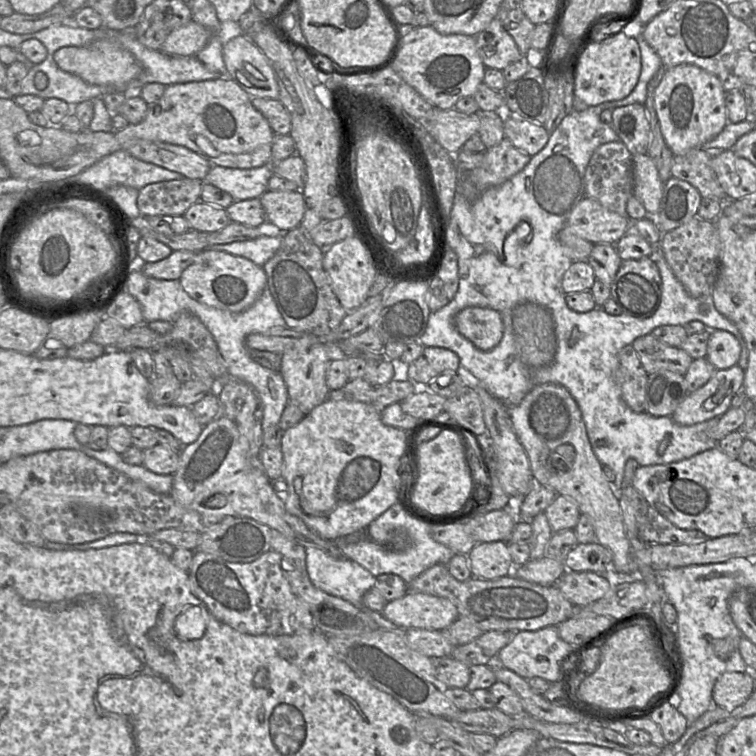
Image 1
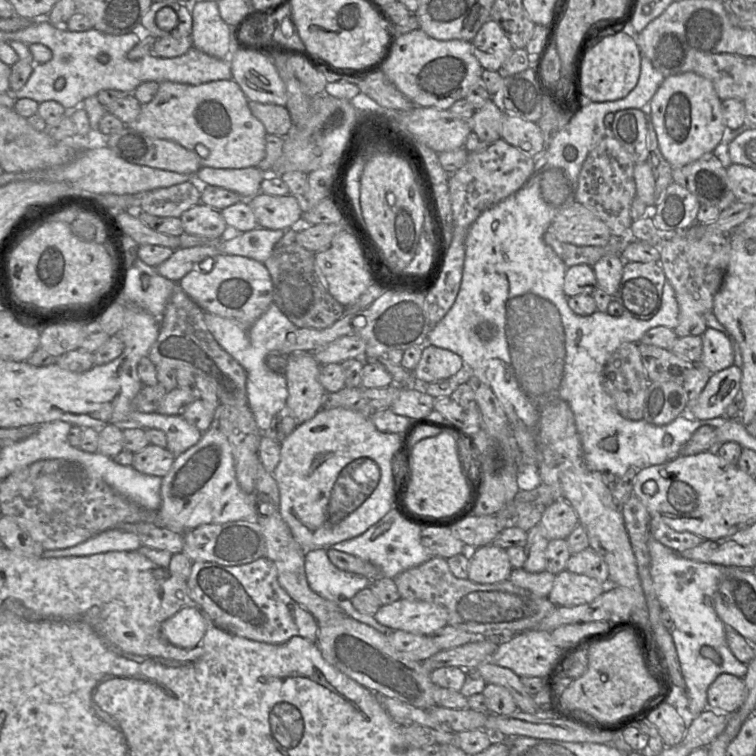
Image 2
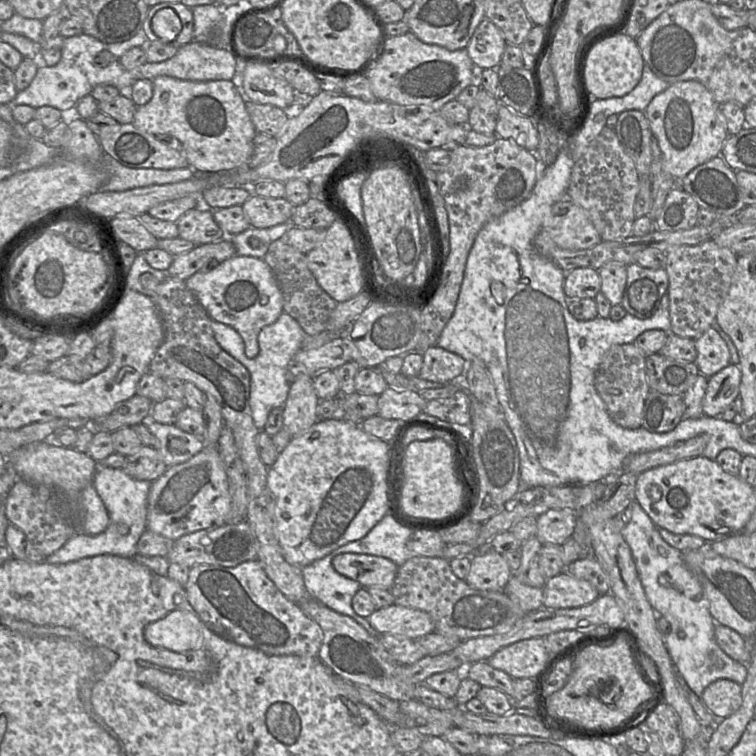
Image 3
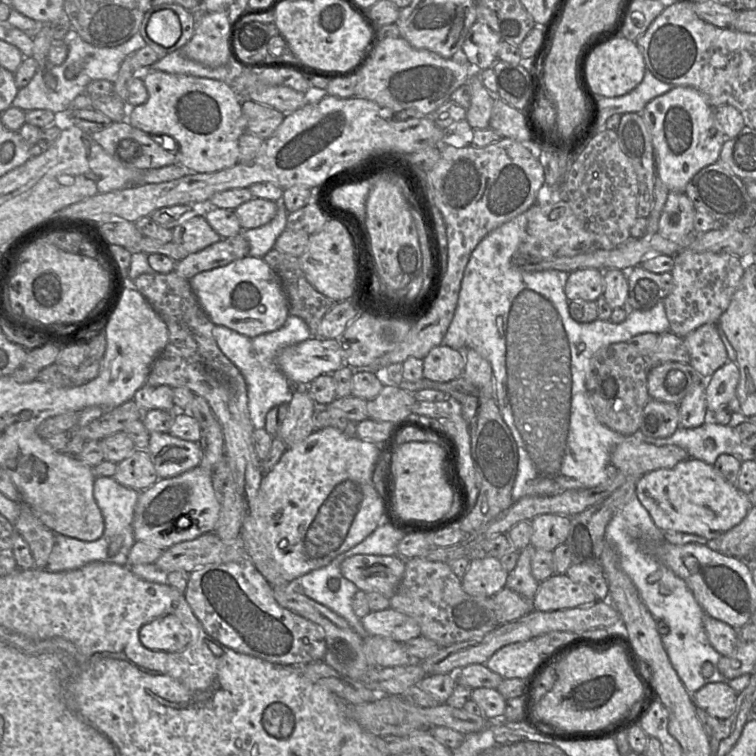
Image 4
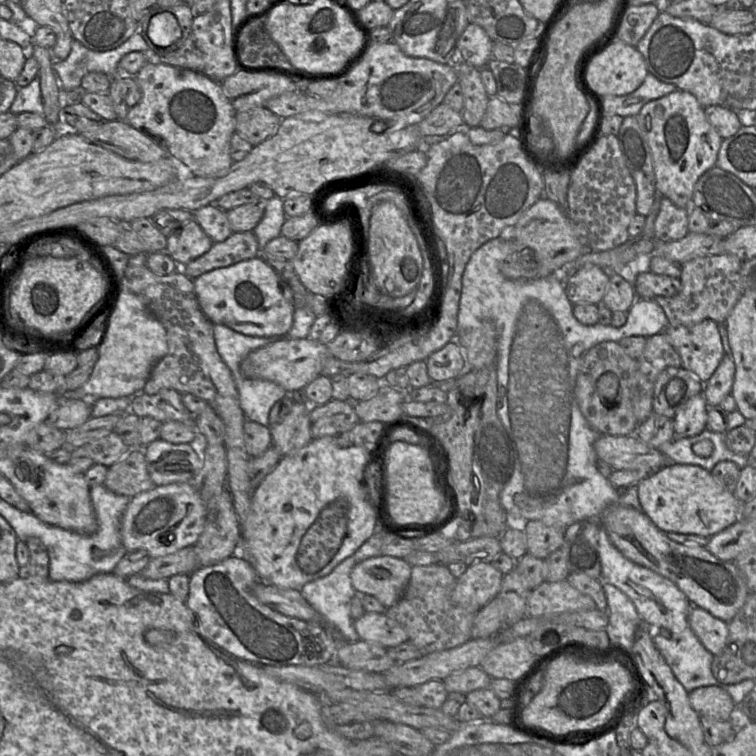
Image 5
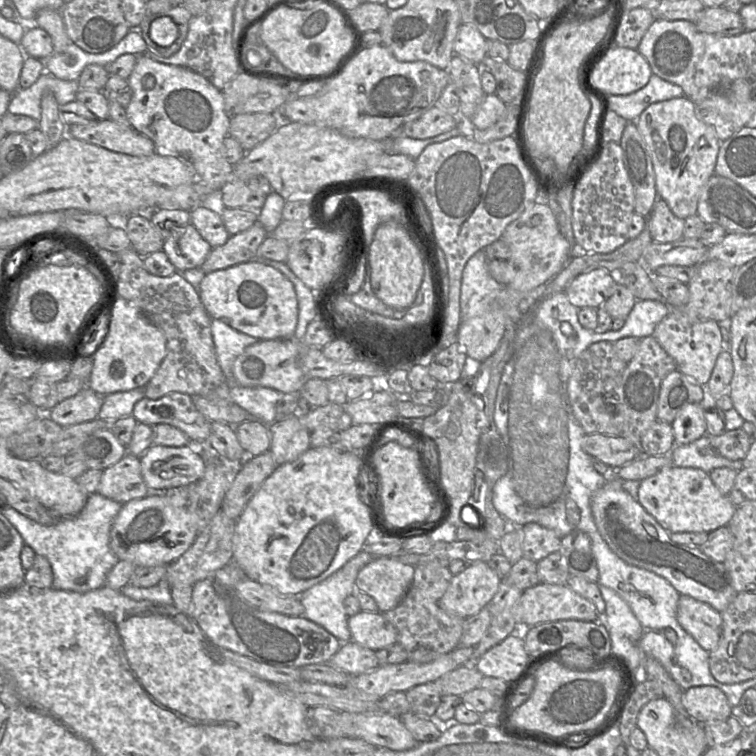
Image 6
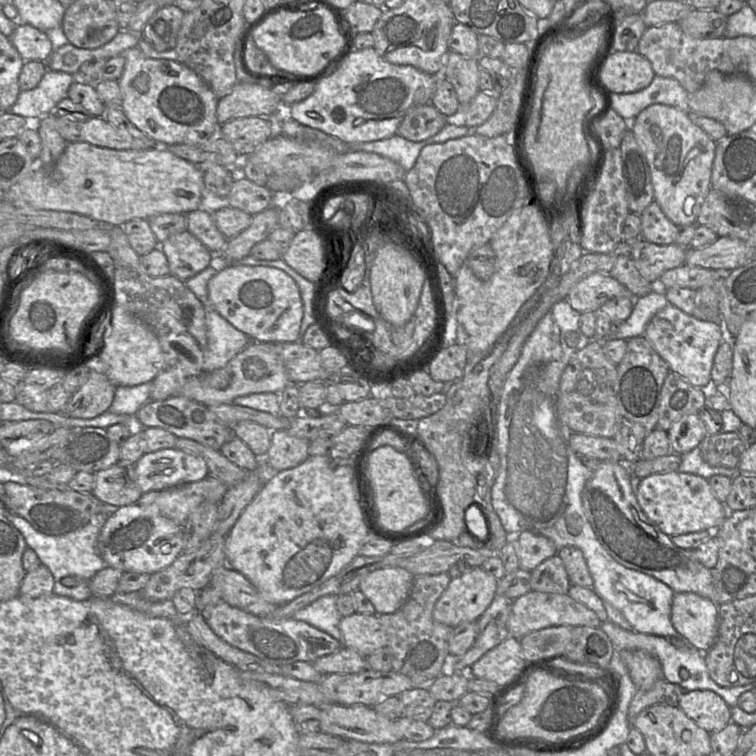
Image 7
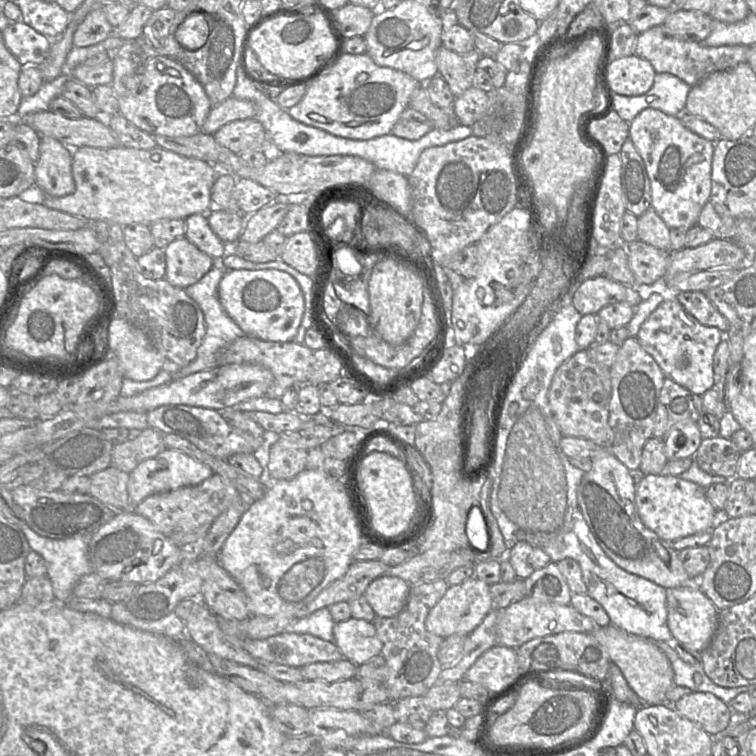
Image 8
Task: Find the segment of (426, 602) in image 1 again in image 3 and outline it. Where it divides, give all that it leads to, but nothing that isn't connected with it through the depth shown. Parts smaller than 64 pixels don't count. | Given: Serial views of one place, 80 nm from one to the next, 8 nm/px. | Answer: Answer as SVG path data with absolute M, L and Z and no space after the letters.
M395 603L376 609L367 620L381 634L389 633L410 639L434 631L434 621L427 612Z

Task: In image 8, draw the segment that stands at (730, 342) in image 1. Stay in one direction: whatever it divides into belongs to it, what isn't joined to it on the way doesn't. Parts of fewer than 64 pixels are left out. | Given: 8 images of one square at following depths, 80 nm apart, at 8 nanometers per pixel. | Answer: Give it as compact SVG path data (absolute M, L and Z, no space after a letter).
M674 296L666 298L649 315L636 337L642 348L657 362L665 378L702 396L714 385L713 357L725 335L716 327L698 322Z

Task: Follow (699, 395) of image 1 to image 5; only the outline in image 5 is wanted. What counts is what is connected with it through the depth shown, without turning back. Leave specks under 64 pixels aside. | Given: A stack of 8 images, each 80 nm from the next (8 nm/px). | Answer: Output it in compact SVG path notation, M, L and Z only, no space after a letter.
M724 355L719 366L706 383L702 383L702 393L708 406L719 406L731 393L736 367L732 356Z

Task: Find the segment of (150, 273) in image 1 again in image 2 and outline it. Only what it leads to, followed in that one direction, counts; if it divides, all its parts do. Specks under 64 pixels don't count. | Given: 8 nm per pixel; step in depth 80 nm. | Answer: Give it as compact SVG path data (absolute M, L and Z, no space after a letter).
M202 245L189 248L175 249L173 254L164 262L156 266L156 271L163 277L179 283L179 281L191 270L196 264L201 263L206 258L214 258L221 254L217 245Z

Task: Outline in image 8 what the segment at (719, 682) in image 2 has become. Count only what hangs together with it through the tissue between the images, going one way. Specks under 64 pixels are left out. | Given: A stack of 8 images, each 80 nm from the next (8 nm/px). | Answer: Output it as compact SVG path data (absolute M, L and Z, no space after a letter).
M692 692L671 705L709 735L720 735L732 723L729 705L709 692Z

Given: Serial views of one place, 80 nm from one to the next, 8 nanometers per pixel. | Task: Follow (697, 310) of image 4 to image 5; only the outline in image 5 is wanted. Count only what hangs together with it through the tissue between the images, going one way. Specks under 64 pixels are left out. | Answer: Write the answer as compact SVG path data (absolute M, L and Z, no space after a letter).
M728 253L698 257L681 263L681 291L673 297L654 298L664 310L669 325L692 326L705 319L724 324L742 295L742 264L743 261L737 256Z

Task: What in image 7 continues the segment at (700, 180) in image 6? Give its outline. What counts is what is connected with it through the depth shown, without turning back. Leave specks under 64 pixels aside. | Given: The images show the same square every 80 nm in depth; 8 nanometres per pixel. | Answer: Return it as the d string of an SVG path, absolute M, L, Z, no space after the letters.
M653 104L642 110L635 119L626 120L644 153L654 189L654 201L677 226L697 223L701 206L711 190L712 165L716 142L694 124L686 108Z

